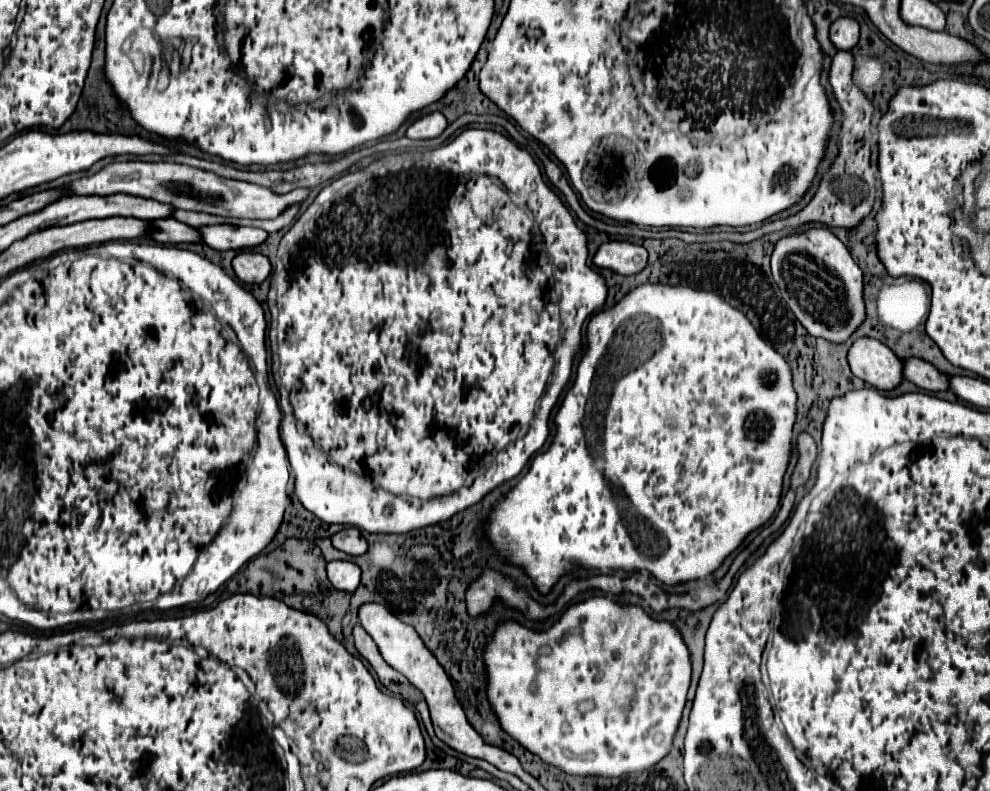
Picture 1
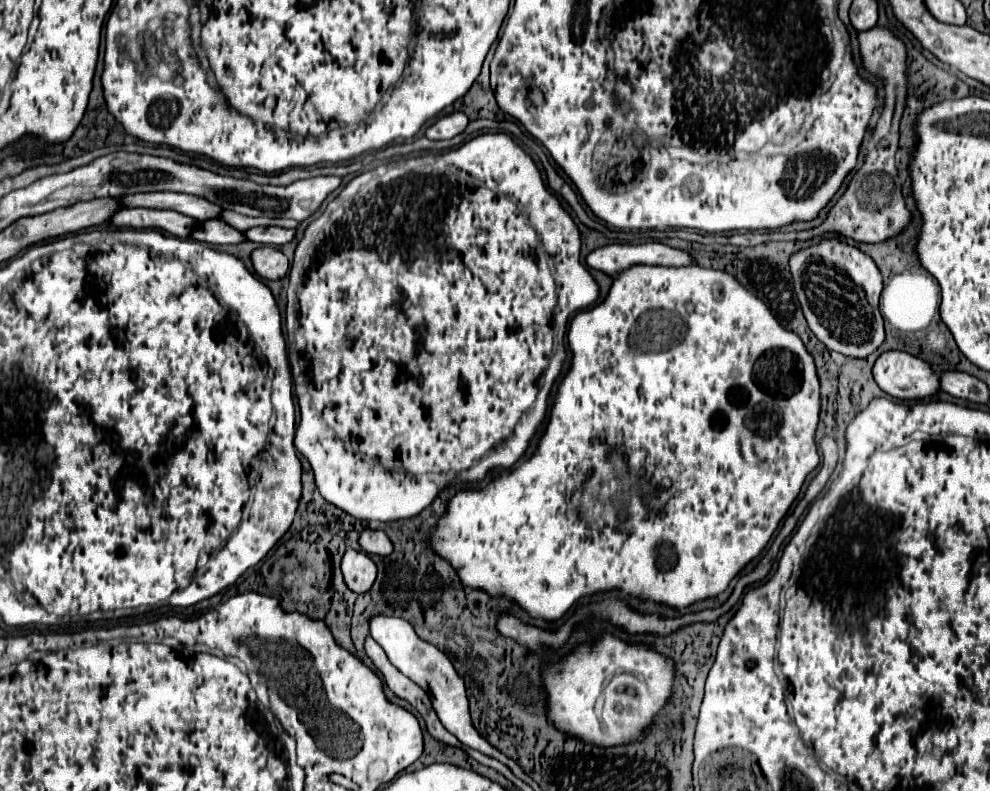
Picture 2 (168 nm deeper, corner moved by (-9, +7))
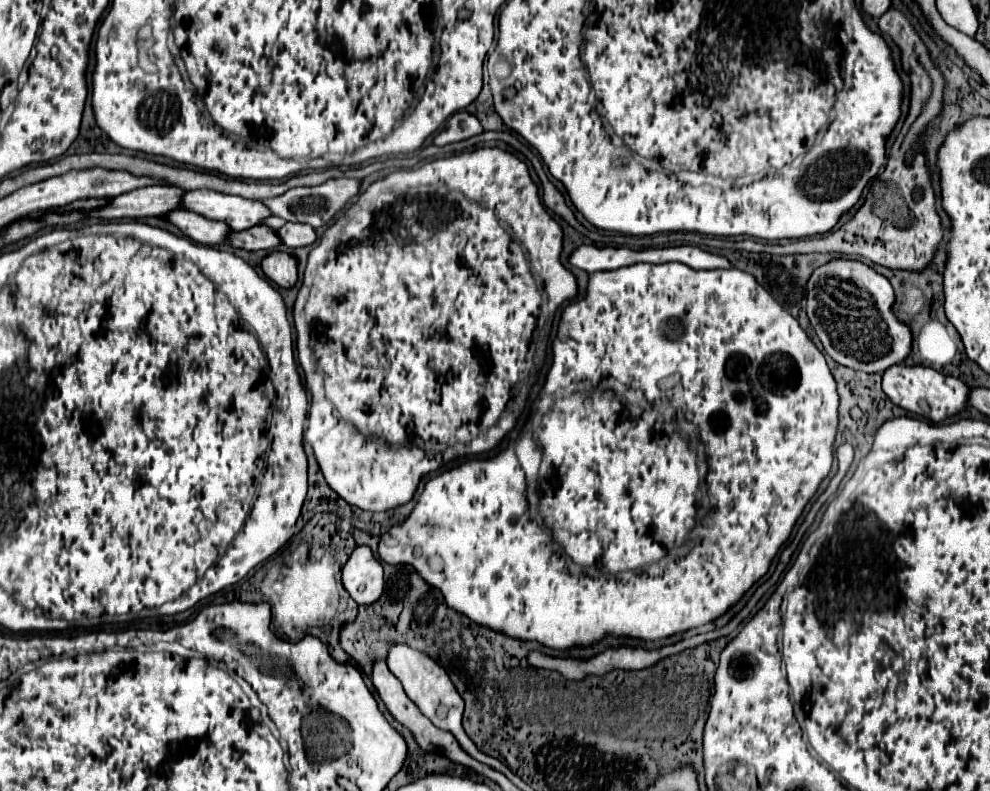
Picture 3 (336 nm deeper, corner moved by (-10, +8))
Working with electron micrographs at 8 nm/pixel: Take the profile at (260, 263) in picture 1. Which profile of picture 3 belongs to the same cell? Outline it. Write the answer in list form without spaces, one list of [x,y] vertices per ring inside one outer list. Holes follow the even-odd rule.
[[[272,251],[262,261],[262,271],[270,281],[274,281],[278,287],[284,289],[294,287],[298,281],[298,263],[292,255],[284,251]]]

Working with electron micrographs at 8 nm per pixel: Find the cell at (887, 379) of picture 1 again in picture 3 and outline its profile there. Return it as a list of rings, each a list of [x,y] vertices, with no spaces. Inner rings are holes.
[[[894,365],[894,367],[890,367],[882,375],[882,389],[894,405],[898,405],[914,415],[922,415],[922,417],[930,419],[932,423],[942,423],[948,417],[964,411],[968,405],[968,395],[970,395],[970,387],[966,387],[960,379],[942,375],[942,373],[938,373],[930,367],[922,367],[922,365],[916,365],[916,367]]]

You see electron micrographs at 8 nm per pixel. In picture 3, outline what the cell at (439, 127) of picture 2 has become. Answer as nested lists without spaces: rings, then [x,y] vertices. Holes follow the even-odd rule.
[[[458,111],[446,121],[446,127],[434,137],[434,145],[442,147],[442,145],[448,145],[448,143],[464,141],[464,139],[470,139],[474,135],[480,135],[482,131],[484,129],[474,115],[470,115],[466,111]]]

